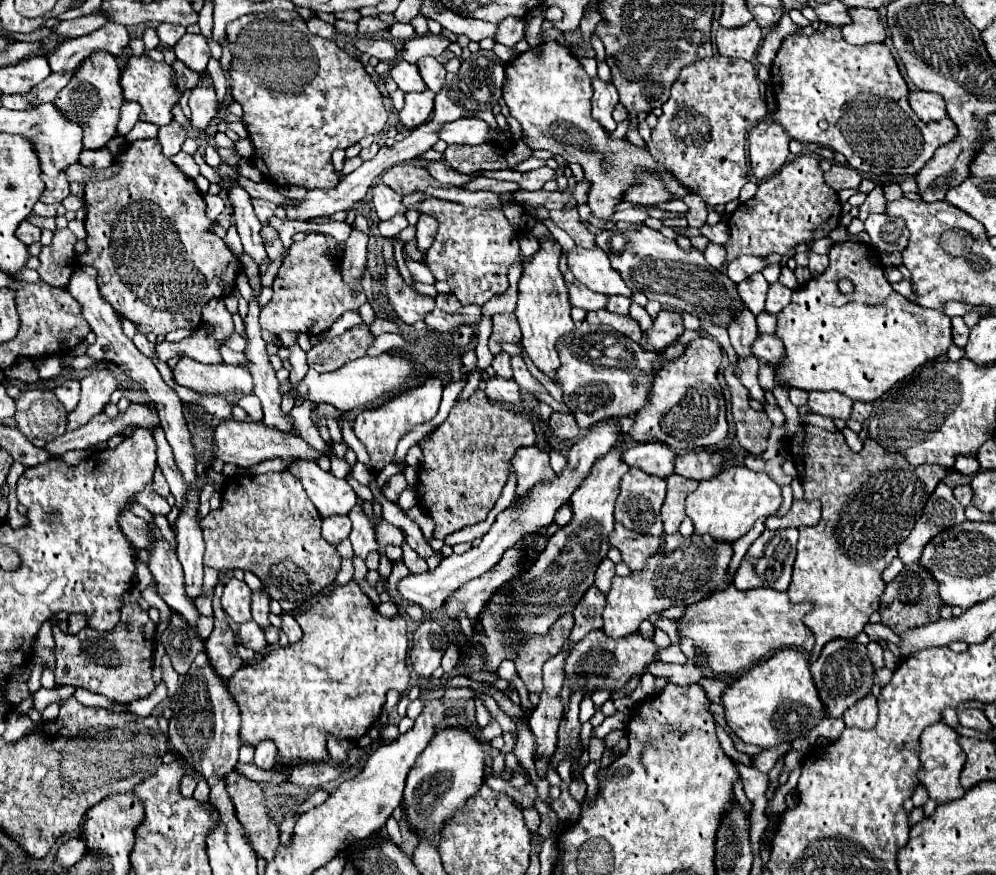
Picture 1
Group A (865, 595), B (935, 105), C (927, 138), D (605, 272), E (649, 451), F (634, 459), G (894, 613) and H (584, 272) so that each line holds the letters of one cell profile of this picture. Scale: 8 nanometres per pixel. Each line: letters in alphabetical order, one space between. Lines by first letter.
A
B
C
D H
E F
G

